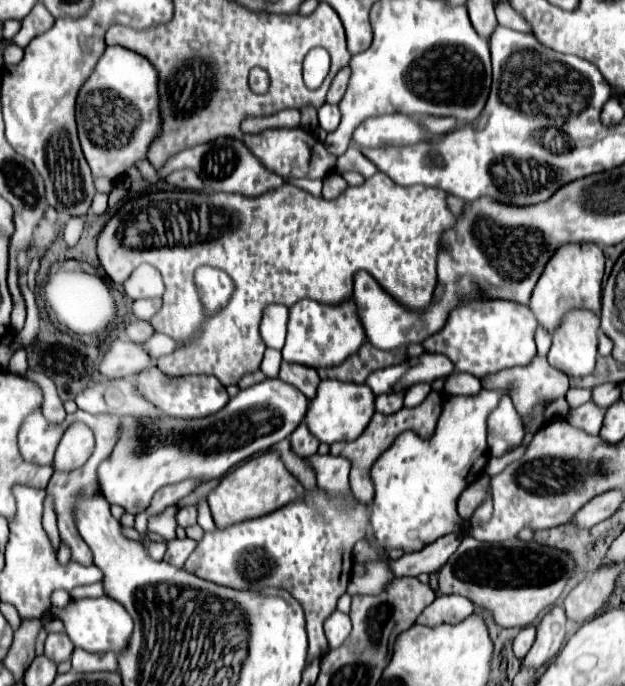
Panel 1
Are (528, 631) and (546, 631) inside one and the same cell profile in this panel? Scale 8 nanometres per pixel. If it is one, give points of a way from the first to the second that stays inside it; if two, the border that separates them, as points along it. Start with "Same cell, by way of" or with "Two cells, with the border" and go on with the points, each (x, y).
Two cells, with the border (522, 661), (525, 659), (525, 656), (529, 653), (531, 646), (533, 646), (534, 644), (537, 633), (536, 626)

